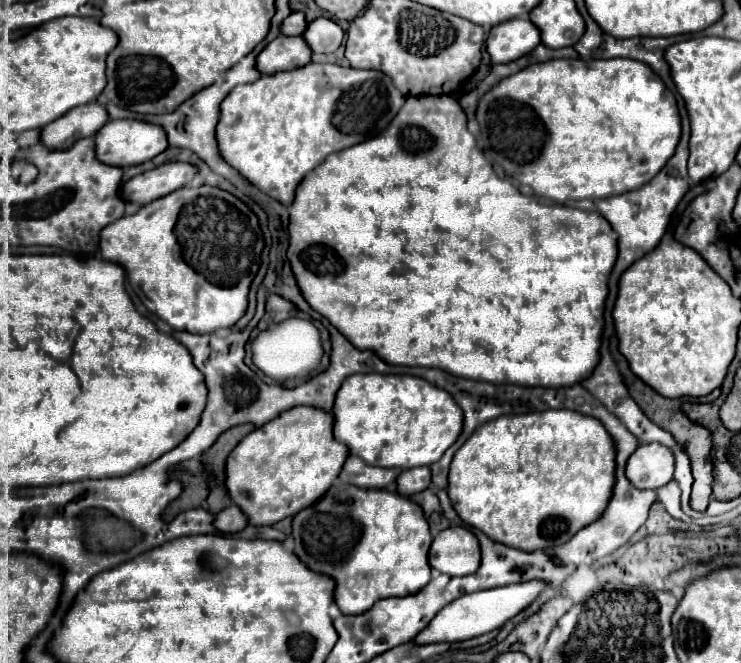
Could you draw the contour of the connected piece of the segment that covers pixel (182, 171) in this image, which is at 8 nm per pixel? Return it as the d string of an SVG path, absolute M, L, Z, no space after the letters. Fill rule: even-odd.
M170 161L170 163L164 163L156 169L152 169L152 171L132 177L122 187L120 195L122 195L122 199L126 199L130 203L146 205L154 199L160 199L160 197L188 185L196 173L198 173L198 169L192 163Z

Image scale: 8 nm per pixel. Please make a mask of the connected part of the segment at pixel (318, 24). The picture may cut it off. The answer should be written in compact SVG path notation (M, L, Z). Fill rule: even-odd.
M326 17L314 19L312 23L308 23L308 29L304 31L304 39L310 45L310 49L314 53L332 53L340 47L344 37L344 31Z

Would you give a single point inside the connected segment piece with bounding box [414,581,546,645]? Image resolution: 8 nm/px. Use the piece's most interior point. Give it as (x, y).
(476, 613)

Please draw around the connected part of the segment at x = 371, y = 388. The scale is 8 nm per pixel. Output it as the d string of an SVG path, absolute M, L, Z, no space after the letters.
M358 373L344 379L334 403L334 437L368 465L412 469L436 463L456 443L464 413L452 395L414 375Z

